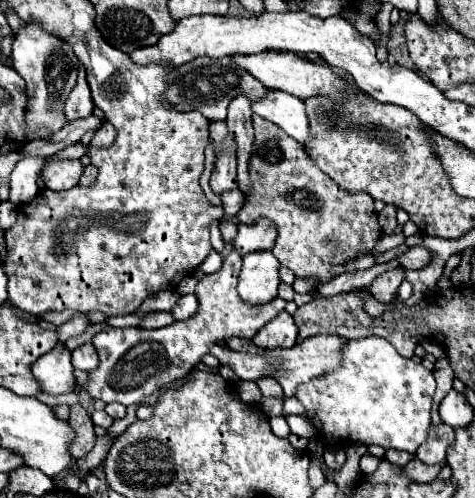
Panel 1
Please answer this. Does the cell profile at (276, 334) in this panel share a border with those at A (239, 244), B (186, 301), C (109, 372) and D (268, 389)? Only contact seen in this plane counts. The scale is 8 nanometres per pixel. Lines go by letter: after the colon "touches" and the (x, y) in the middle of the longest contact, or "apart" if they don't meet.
A: apart
B: apart
C: touches (267, 322)
D: apart

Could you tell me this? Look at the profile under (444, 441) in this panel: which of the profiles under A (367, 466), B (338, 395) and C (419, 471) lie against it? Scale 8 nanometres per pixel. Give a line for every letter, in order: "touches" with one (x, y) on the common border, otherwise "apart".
A: apart
B: touches (424, 442)
C: touches (426, 463)

